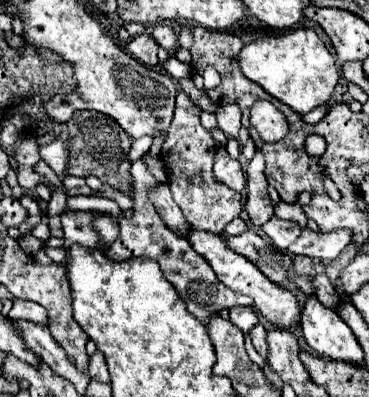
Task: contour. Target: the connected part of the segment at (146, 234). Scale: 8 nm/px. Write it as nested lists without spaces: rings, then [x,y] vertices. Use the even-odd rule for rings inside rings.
[[[138,158],[132,164],[132,178],[134,178],[132,180],[132,184],[134,184],[134,196],[132,196],[134,198],[134,216],[130,220],[126,220],[126,218],[118,220],[120,236],[106,250],[108,258],[112,258],[116,262],[122,262],[122,260],[128,260],[128,258],[134,258],[134,256],[146,256],[146,258],[156,260],[160,264],[164,278],[178,290],[178,294],[186,302],[188,312],[194,314],[204,324],[208,324],[208,316],[212,316],[212,312],[218,312],[222,308],[252,306],[250,296],[236,294],[230,288],[226,288],[224,284],[220,284],[216,272],[210,268],[210,264],[204,260],[204,256],[194,252],[194,248],[190,246],[190,242],[186,238],[176,236],[174,232],[168,232],[168,228],[164,228],[164,222],[156,214],[154,204],[148,198],[148,194],[158,186],[158,180],[148,170],[144,158]]]

